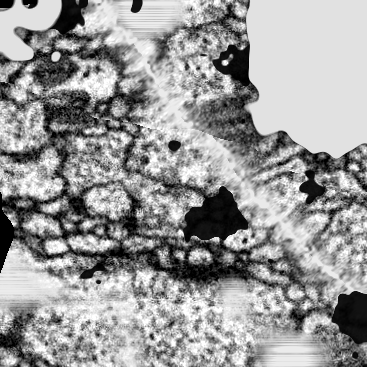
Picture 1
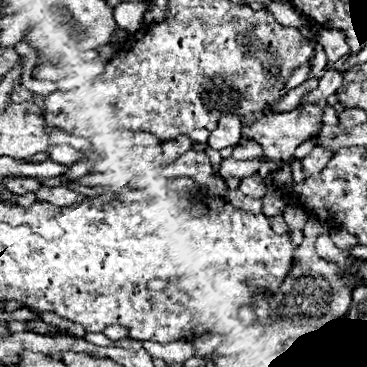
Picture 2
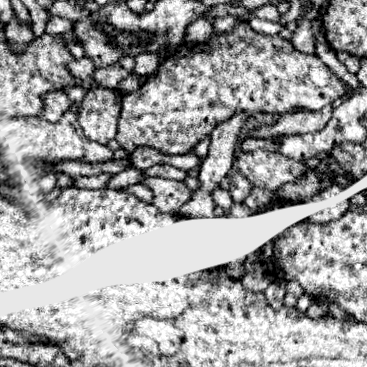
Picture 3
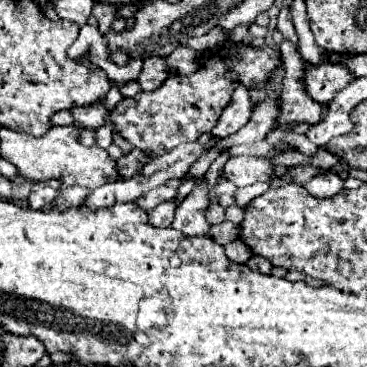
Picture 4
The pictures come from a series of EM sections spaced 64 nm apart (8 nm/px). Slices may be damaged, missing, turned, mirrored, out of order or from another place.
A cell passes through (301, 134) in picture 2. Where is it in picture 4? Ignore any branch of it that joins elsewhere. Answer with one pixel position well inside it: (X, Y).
(242, 171)

